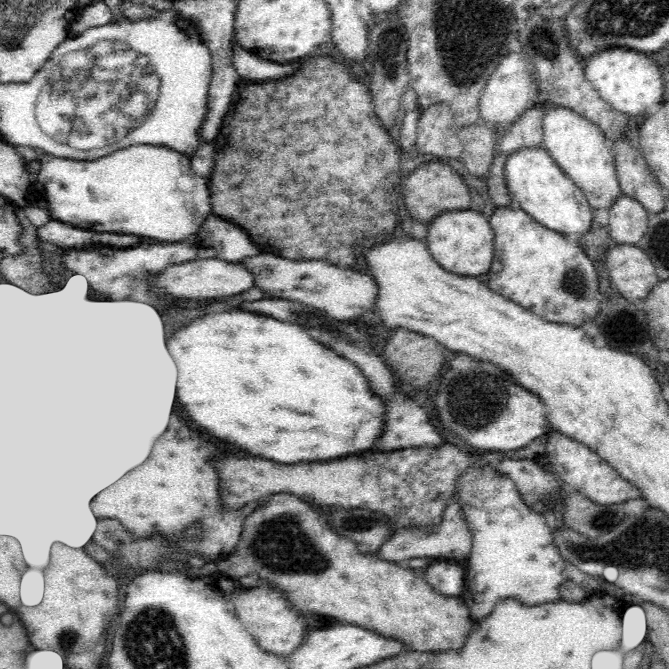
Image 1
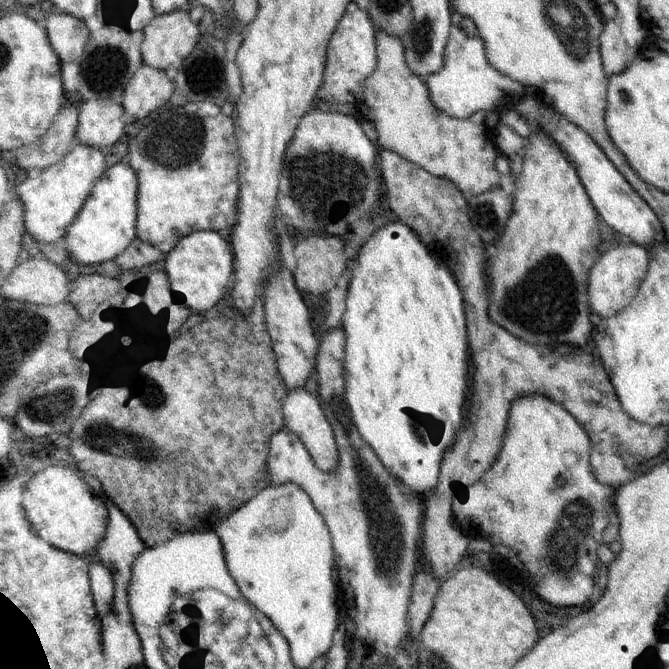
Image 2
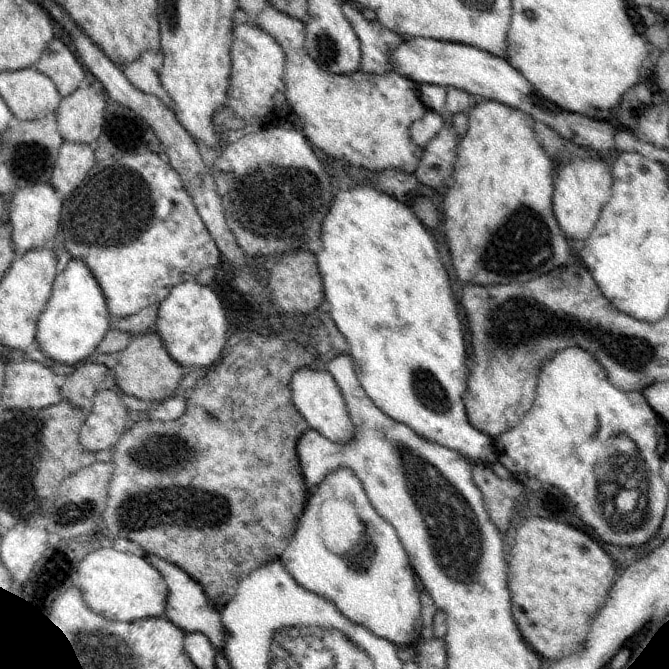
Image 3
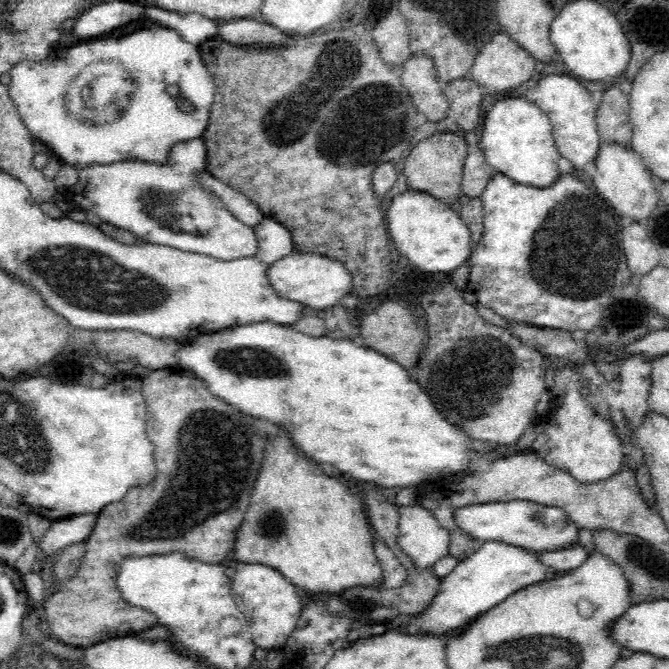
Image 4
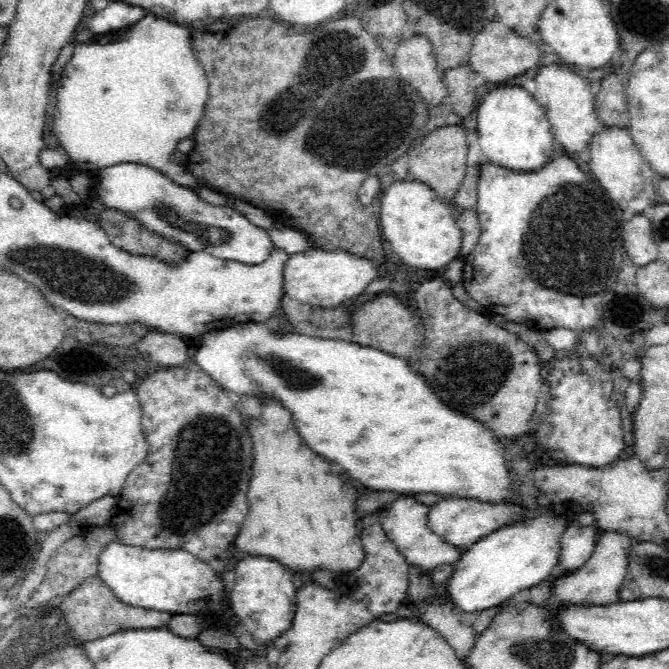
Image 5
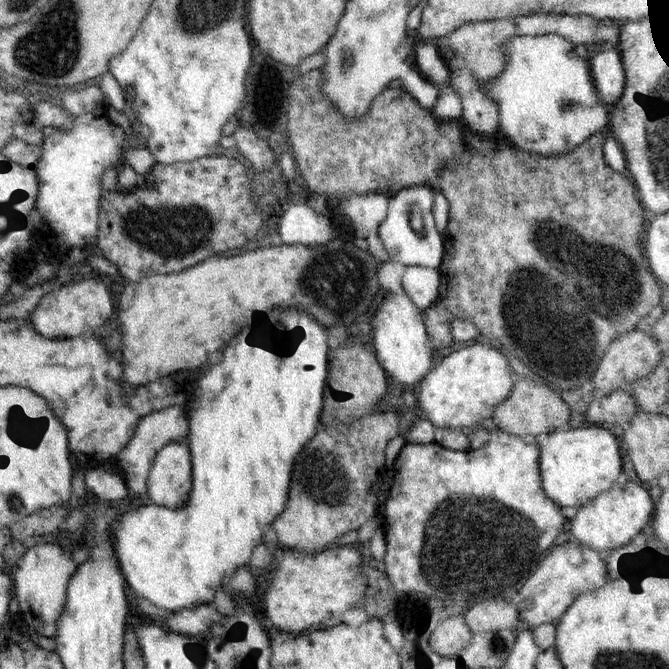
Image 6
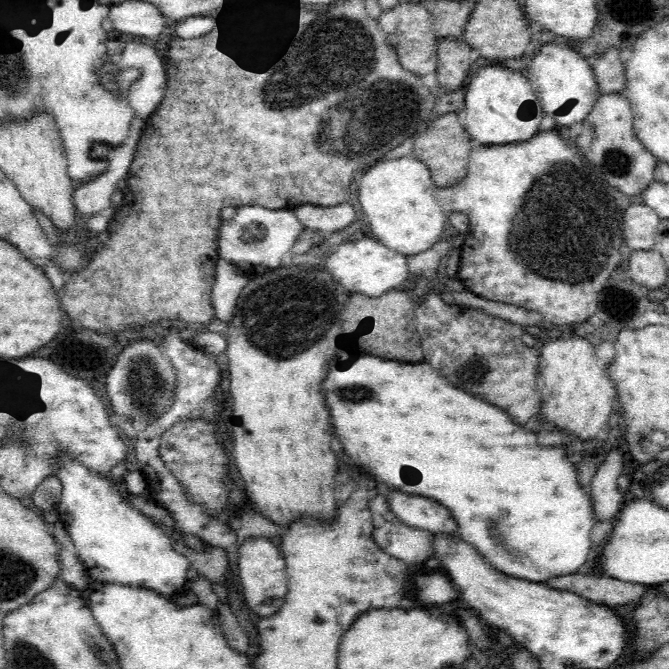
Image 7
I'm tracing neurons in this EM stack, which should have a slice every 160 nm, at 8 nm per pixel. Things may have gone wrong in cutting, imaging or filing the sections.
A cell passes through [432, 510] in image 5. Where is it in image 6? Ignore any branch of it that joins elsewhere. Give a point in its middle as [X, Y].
[169, 478]

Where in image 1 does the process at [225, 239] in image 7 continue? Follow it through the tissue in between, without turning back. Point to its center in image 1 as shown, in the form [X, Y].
[149, 192]

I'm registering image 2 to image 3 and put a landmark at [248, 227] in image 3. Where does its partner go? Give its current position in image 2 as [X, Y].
[287, 205]

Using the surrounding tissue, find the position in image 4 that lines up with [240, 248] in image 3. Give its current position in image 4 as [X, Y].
[462, 324]

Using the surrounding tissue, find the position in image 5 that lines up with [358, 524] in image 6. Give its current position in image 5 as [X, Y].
[525, 346]

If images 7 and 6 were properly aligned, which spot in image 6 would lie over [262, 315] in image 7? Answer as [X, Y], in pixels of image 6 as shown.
[341, 260]

